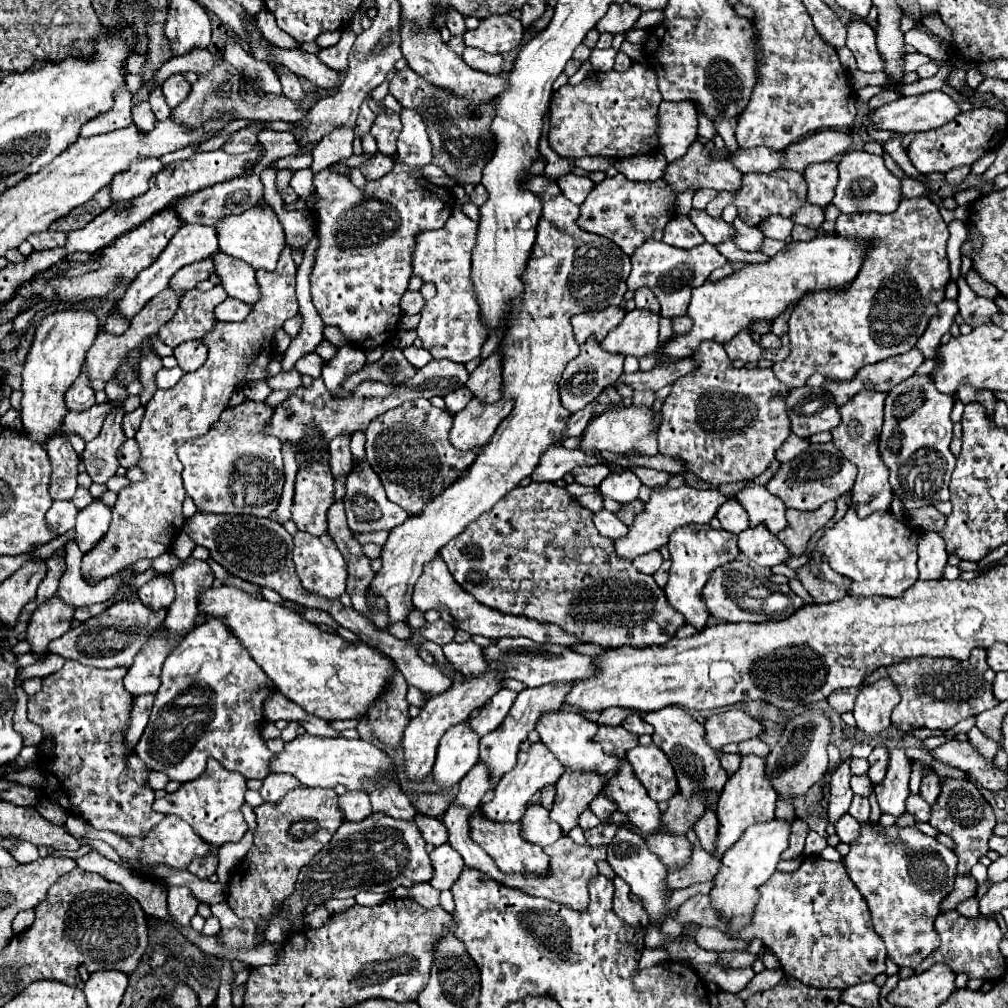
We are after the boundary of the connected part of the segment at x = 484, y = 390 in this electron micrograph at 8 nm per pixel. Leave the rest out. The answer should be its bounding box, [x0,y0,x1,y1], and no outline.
[467,351,503,403]

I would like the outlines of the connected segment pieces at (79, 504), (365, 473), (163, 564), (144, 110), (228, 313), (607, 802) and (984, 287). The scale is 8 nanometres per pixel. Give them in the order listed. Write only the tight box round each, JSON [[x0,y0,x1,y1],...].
[[71,487,93,509],[345,461,407,533],[153,553,185,573],[133,99,157,135],[215,297,251,321],[589,789,617,823],[967,267,999,299]]

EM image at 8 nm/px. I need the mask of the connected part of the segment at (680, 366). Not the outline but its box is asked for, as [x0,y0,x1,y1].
[611,359,697,391]

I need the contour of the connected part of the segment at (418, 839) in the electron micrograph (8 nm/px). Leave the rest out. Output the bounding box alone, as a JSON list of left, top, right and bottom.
[277,813,433,921]

